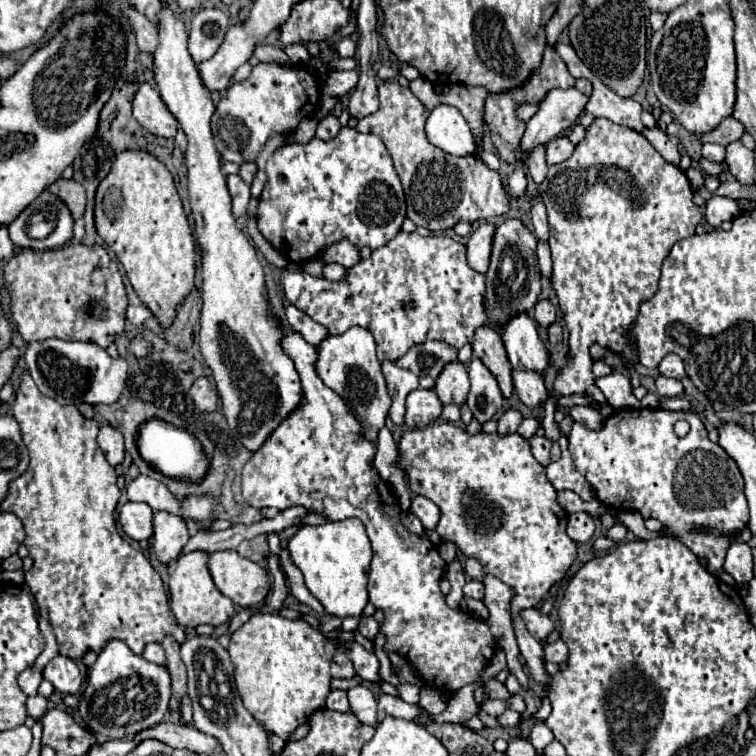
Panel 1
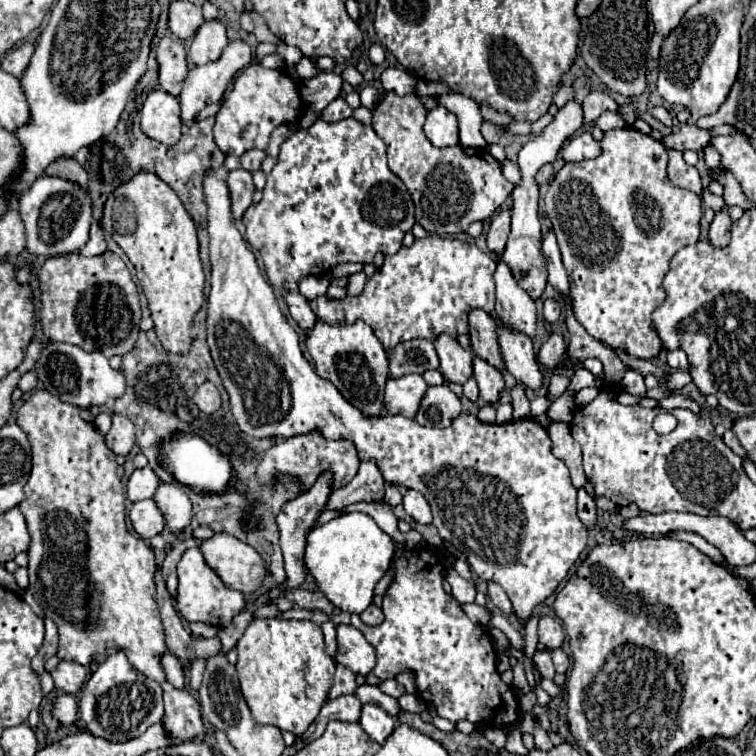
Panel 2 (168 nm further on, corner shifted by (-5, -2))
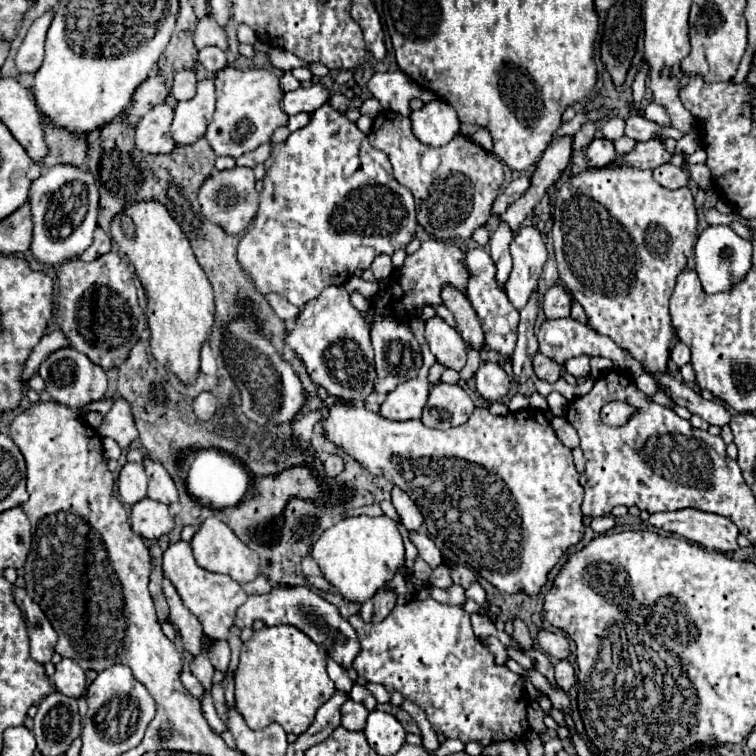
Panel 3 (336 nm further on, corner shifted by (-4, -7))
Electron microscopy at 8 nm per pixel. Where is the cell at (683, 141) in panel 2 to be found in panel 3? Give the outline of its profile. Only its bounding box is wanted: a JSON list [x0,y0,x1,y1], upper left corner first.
[606,140,670,170]

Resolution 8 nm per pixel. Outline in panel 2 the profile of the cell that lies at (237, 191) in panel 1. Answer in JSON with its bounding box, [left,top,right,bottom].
[227,169,255,219]

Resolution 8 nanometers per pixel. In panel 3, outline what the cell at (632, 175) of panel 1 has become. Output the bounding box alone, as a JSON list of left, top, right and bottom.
[552,166,698,372]

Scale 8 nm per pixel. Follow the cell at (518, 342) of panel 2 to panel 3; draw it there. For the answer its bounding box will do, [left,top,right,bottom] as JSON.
[464,246,518,356]

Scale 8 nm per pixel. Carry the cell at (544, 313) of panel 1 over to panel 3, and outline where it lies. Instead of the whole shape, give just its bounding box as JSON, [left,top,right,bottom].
[542,284,572,320]

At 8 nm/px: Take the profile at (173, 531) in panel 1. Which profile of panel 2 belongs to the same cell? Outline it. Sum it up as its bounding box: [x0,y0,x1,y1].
[153,483,193,535]

